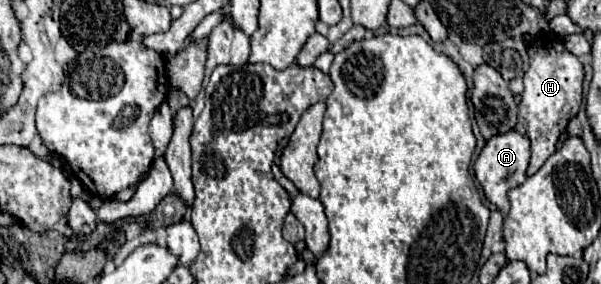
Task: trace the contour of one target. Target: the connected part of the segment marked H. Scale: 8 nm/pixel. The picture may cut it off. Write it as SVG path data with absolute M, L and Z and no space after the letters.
M553 33L537 35L527 49L531 65L523 77L525 91L519 103L517 131L523 131L523 135L531 139L531 161L527 169L527 175L531 177L535 171L539 171L547 157L555 153L561 133L579 111L579 105L583 101L583 65Z

